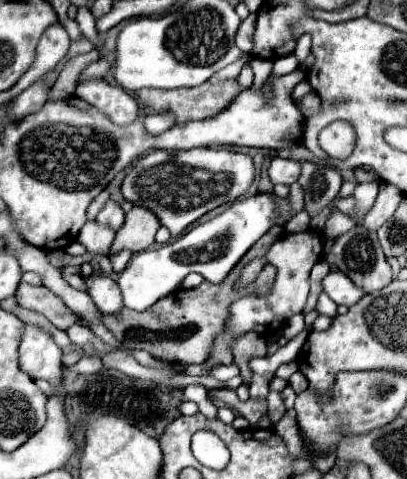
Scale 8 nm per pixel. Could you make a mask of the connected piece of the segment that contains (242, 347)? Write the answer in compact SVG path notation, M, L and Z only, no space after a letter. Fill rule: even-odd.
M252 331L250 335L234 341L234 359L236 365L240 367L240 376L246 385L250 385L250 375L252 375L252 369L248 365L250 359L264 357L264 355L266 355L266 339L254 335Z

